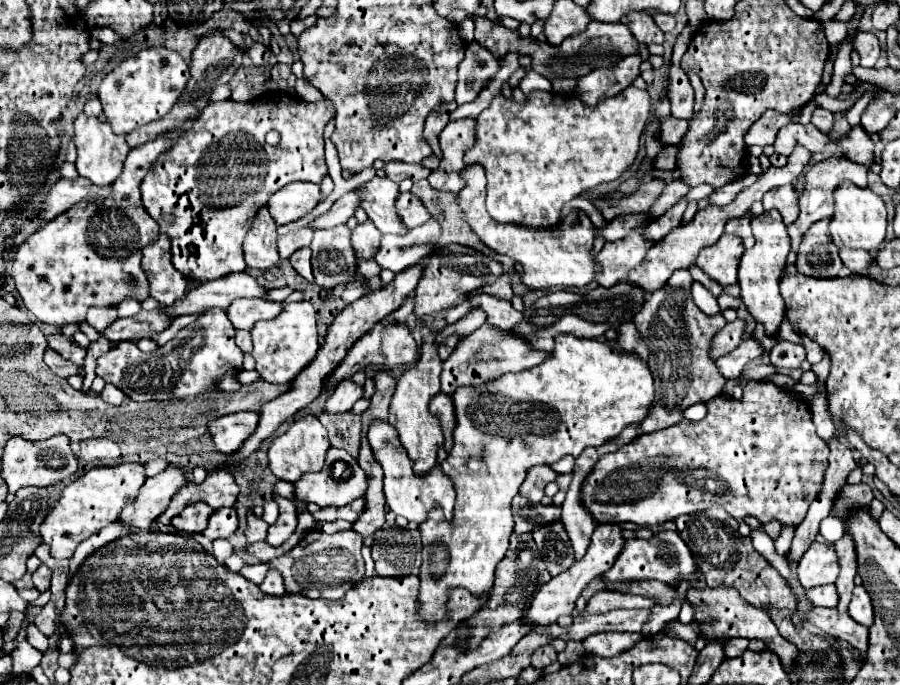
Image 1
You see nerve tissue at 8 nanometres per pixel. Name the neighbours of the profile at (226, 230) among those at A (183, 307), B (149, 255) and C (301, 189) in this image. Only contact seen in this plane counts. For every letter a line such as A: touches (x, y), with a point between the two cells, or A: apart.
A: touches (222, 276)
B: touches (171, 257)
C: touches (287, 184)

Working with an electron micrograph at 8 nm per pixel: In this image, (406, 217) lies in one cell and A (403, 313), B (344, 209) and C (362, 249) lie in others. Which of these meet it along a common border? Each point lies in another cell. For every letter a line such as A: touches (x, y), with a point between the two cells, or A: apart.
A: apart
B: apart
C: apart

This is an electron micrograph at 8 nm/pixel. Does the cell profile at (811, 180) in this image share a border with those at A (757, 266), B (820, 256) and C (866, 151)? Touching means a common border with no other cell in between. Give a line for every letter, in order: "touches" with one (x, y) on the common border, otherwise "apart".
A: touches (789, 238)
B: touches (808, 229)
C: touches (856, 162)

